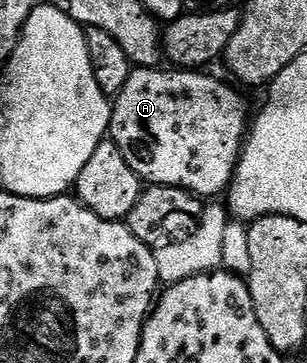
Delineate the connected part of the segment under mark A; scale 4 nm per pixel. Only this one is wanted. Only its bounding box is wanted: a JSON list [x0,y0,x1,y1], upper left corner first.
[110,67,250,199]

